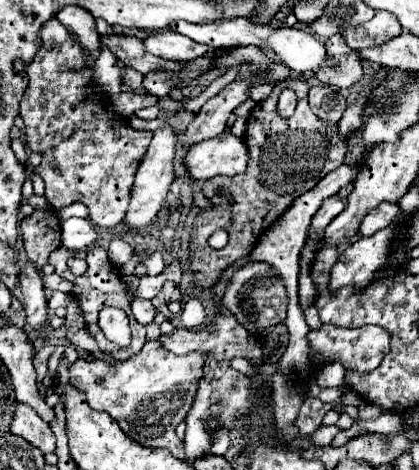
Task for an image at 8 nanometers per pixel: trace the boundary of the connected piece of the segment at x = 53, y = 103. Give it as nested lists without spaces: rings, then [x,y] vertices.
[[[52,18],[42,26],[42,48],[34,56],[32,64],[28,66],[28,88],[22,98],[22,118],[24,118],[24,138],[32,152],[42,154],[42,164],[36,168],[36,174],[42,176],[46,184],[44,198],[54,208],[68,206],[72,202],[82,202],[90,210],[90,222],[96,226],[116,226],[122,222],[122,214],[128,210],[130,202],[130,186],[134,182],[134,174],[148,150],[152,140],[152,132],[138,132],[134,130],[126,118],[114,114],[110,100],[106,98],[88,98],[86,86],[92,84],[92,70],[94,58],[98,58],[100,50],[94,54],[86,54],[78,40],[56,20]]]

